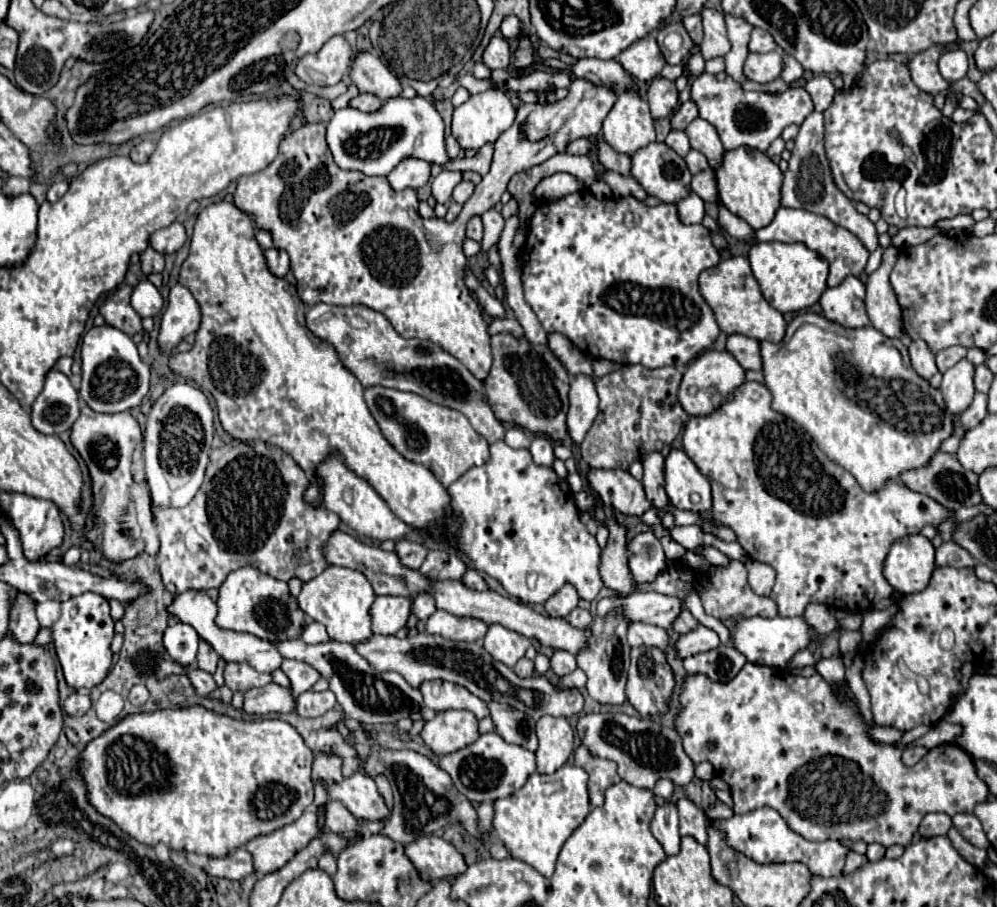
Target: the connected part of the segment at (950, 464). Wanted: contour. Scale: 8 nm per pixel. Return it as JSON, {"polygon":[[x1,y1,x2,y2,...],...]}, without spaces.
{"polygon":[[937,451,931,461,919,469,909,469,903,471,899,475,899,479,913,491,923,493,931,499,935,499,937,503,941,503,947,509,959,509,959,507,973,507,981,503,981,495,977,489,977,475,969,473,967,469,963,469,963,465,957,461,957,457]]}

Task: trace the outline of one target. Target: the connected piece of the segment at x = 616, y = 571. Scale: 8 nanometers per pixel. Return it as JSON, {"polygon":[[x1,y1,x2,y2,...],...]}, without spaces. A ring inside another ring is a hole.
{"polygon":[[605,521,609,529,609,541,601,555,601,579,609,589,615,589,619,595,629,595,633,587,633,577,625,565,625,541,627,529,615,521]]}

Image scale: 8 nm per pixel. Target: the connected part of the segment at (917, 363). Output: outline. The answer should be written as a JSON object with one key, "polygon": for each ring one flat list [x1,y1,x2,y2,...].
{"polygon":[[913,341,909,345,909,357,911,357,911,367,923,379,931,379,937,373,935,355,929,353,929,347,925,345,925,341]]}

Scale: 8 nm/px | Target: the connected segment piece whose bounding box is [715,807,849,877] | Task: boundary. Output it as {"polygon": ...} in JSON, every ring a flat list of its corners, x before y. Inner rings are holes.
{"polygon":[[757,809,749,811,745,815,735,815,725,821,715,821,715,825,725,831,727,841,733,849,741,851,743,855,751,857,757,863,783,863,783,861,801,861,809,867,813,875,821,877,837,877,843,873,845,857,849,853,849,847,845,847,841,841,807,841,799,833,791,831,785,819,775,809]]}

